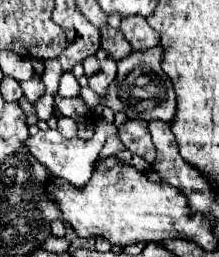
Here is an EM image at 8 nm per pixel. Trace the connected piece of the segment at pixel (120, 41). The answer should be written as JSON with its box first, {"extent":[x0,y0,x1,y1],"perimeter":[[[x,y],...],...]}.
{"extent":[100,24,132,62],"perimeter":[[[108,24],[100,28],[100,48],[116,62],[132,52],[132,46],[126,42],[124,34],[118,28],[110,28]]]}

